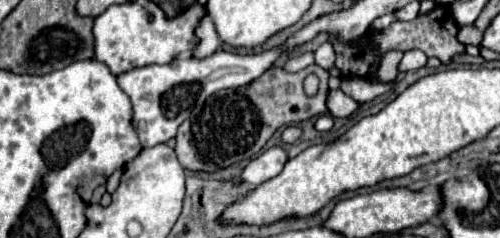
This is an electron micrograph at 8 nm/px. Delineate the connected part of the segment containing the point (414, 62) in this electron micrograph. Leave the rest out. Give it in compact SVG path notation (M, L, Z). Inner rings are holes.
M409 50L403 54L403 60L399 62L399 72L409 72L409 70L417 70L423 68L427 64L427 56L421 50Z

